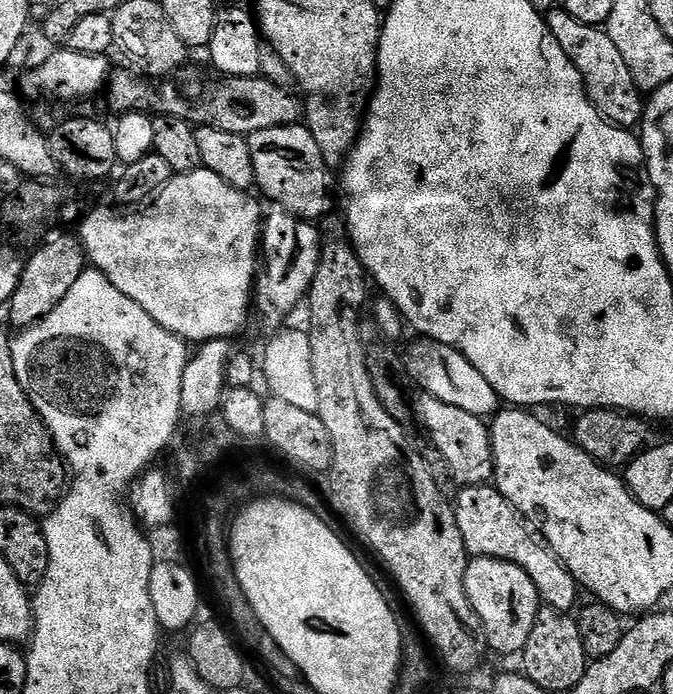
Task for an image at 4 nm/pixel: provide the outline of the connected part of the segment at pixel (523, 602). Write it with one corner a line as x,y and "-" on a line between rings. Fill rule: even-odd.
489,555
467,561
462,591
470,607
476,611
484,636
496,652
519,653
524,647
530,630
535,626
542,601
536,594
536,587
528,581
528,575
516,564
498,560

